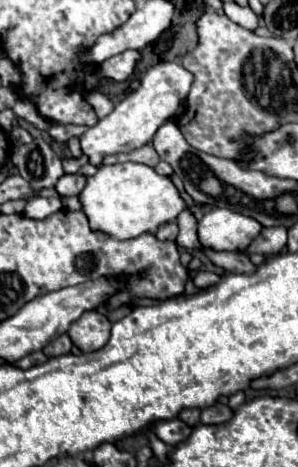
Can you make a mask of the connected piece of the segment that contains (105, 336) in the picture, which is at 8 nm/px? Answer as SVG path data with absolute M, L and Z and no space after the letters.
M87 311L79 321L75 321L75 325L71 325L69 337L83 353L99 351L109 341L111 325L113 323L103 313Z

